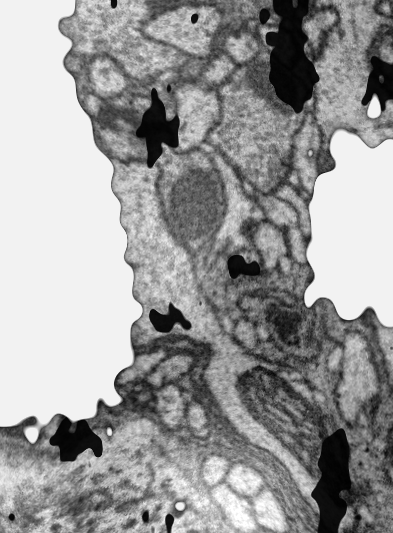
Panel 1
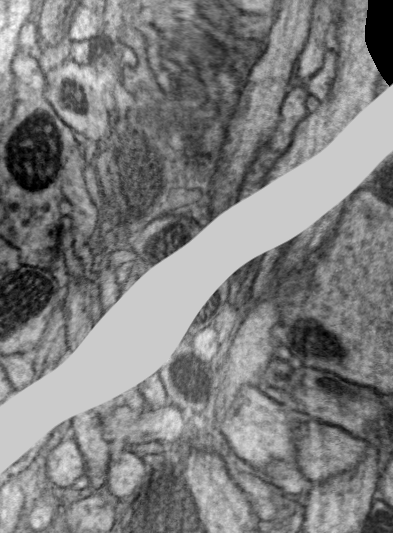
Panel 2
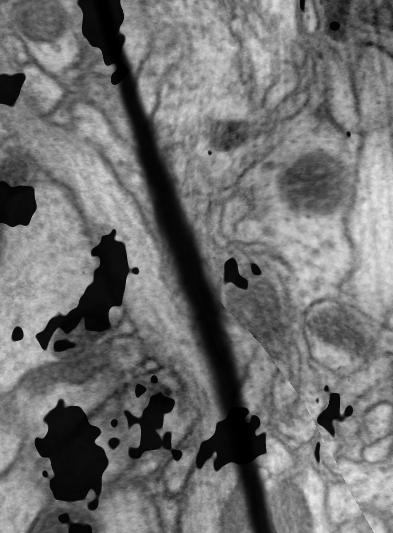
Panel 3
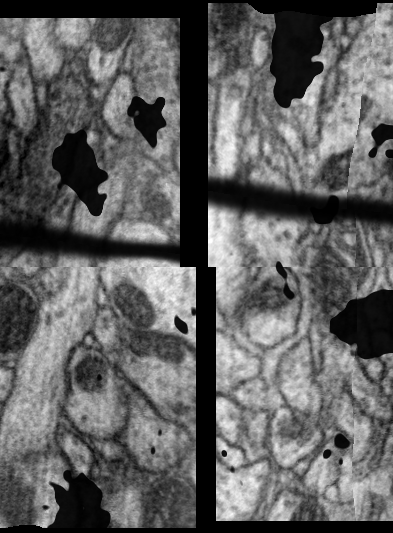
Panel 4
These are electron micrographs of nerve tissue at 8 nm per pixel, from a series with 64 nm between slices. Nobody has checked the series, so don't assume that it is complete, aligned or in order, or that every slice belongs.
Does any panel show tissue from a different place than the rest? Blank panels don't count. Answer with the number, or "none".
1

